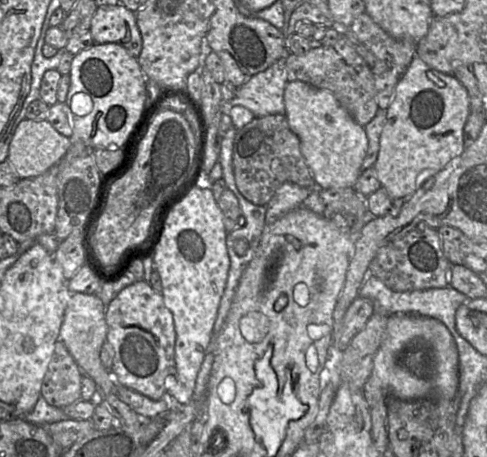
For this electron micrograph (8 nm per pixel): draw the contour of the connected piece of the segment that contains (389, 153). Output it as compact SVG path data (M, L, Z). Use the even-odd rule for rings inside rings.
M416 55L397 83L386 110L379 153L373 167L392 198L411 196L425 179L464 150L464 126L470 114L468 91L453 75L430 69Z

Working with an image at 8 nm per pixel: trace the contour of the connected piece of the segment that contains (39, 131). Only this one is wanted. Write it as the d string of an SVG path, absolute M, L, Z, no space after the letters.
M24 118L14 130L7 161L12 165L19 179L32 178L56 165L65 156L70 146L70 138L56 131L47 120L33 121Z

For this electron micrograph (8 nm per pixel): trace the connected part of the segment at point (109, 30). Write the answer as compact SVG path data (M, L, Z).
M121 3L97 8L90 26L95 43L117 43L138 57L142 50L142 37L136 23L135 12Z

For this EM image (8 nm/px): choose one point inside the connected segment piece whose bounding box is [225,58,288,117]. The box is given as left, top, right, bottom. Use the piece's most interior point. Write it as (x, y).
(263, 94)

